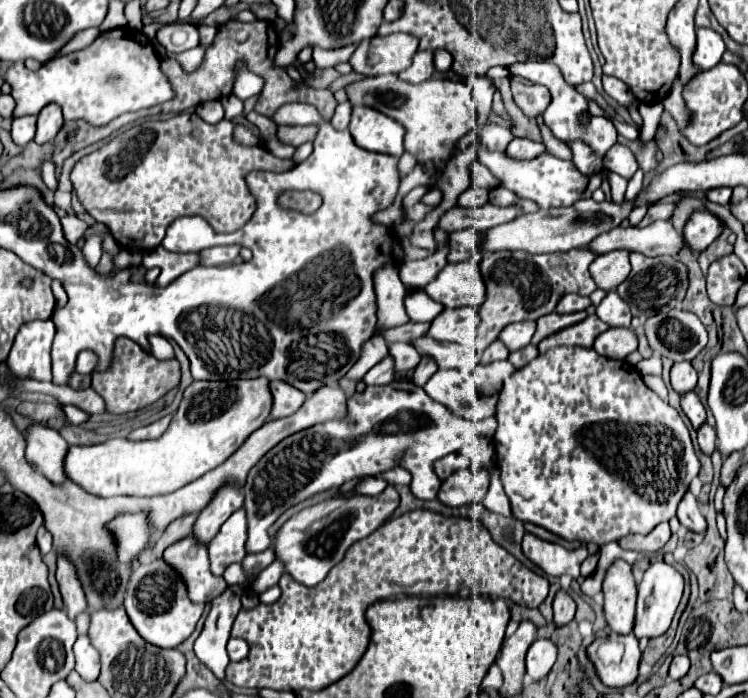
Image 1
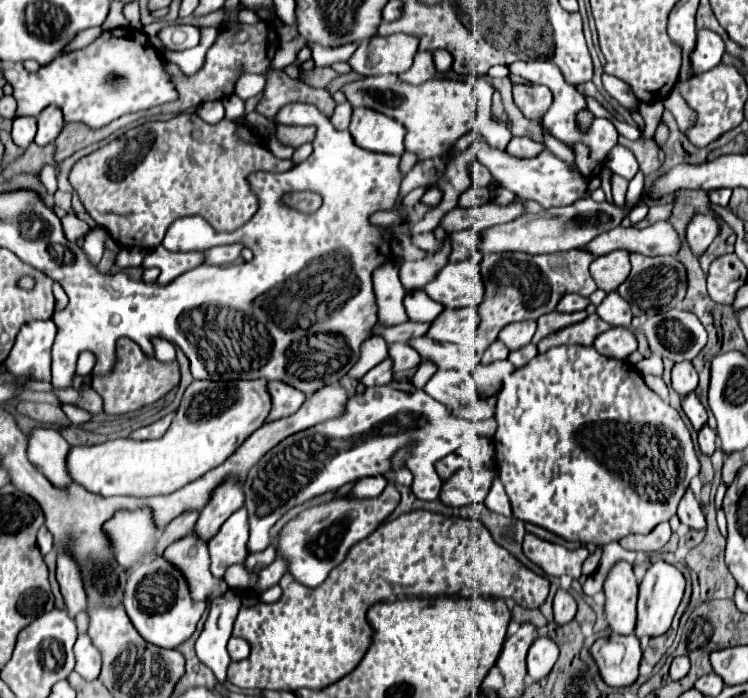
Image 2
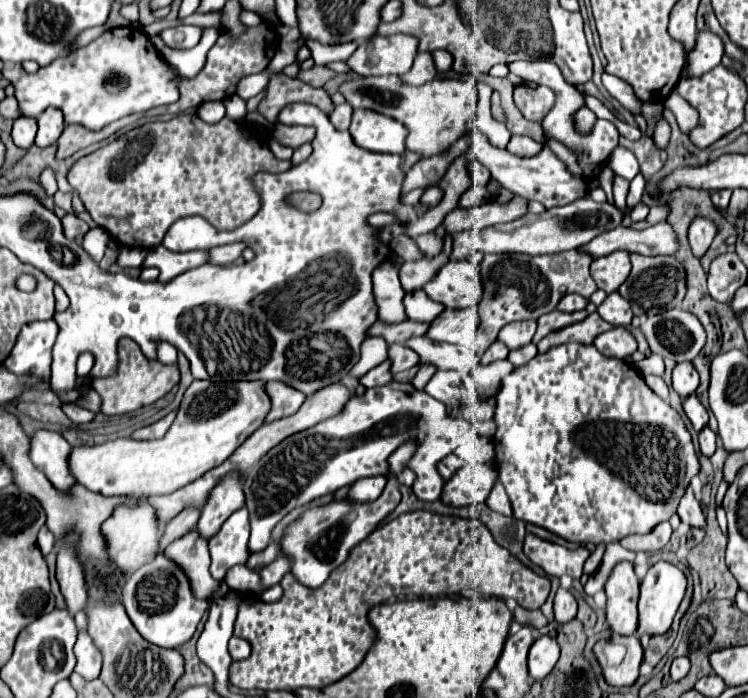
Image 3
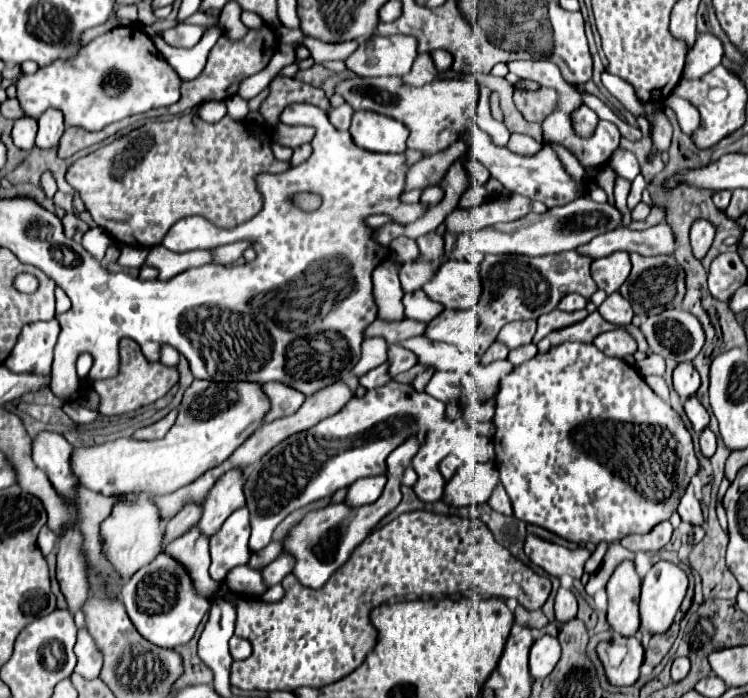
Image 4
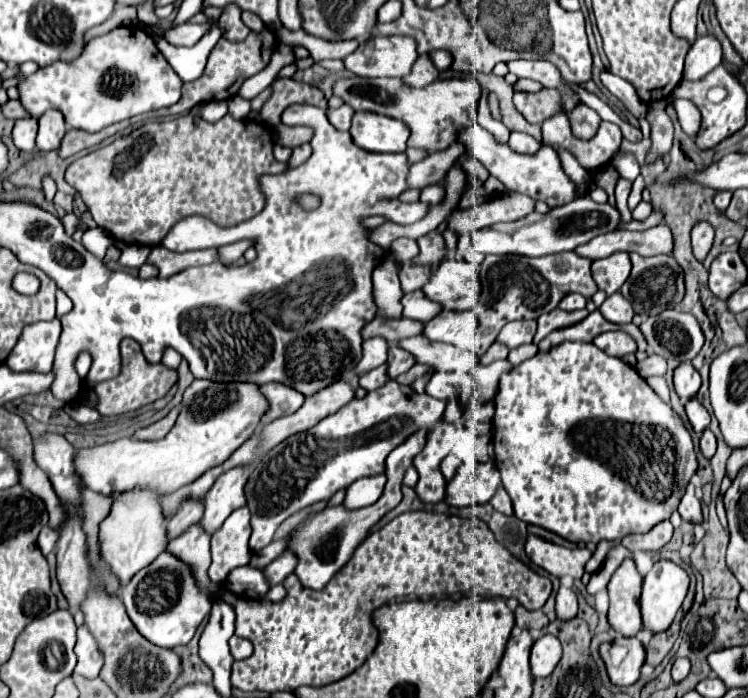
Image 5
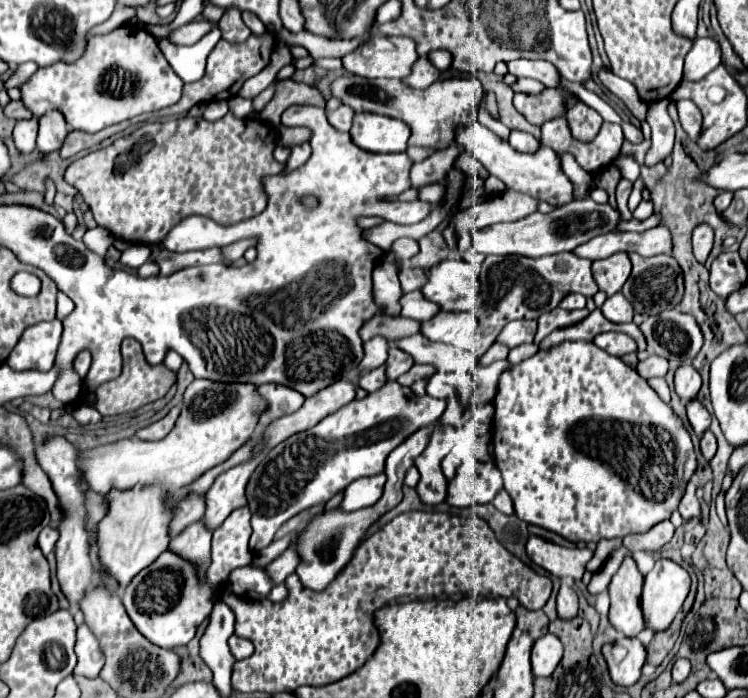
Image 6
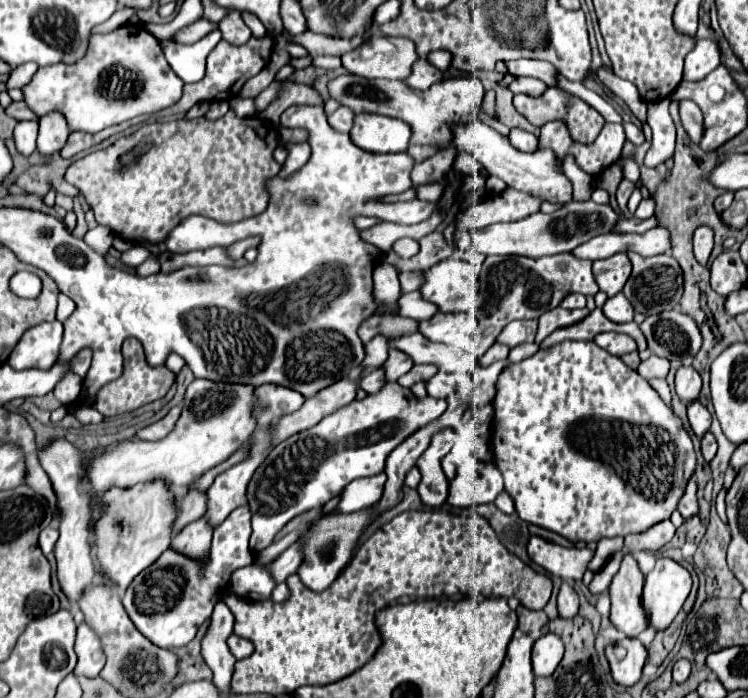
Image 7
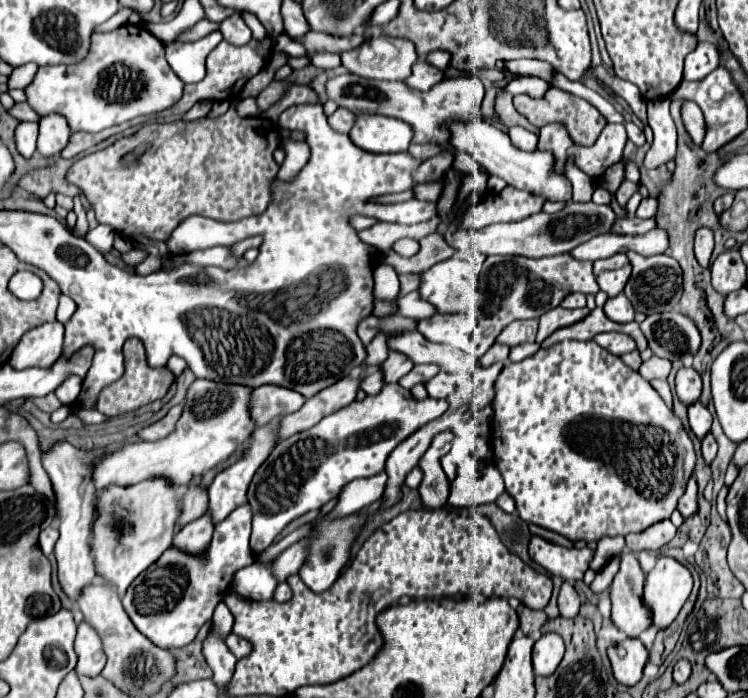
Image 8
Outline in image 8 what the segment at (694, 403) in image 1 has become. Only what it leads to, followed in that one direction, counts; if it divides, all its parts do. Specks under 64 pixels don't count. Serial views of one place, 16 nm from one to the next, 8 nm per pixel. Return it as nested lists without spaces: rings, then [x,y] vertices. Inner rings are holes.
[[[696,402],[696,404],[692,404],[688,408],[688,418],[690,418],[692,432],[696,434],[698,440],[702,440],[710,432],[710,428],[712,428],[712,414],[706,410],[706,406]]]

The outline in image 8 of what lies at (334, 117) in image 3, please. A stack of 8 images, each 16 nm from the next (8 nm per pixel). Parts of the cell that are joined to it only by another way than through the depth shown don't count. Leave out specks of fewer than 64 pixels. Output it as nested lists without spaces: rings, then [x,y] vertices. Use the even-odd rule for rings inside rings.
[[[338,108],[332,116],[328,116],[328,124],[340,134],[348,134],[352,124],[354,124],[354,120],[356,120],[356,116],[346,108]]]

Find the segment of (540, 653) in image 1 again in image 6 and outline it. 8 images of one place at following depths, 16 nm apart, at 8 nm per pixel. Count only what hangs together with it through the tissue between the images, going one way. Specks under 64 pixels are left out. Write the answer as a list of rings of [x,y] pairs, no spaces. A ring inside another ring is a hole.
[[[544,634],[534,642],[532,648],[532,672],[534,676],[550,676],[562,660],[564,646],[558,636]]]

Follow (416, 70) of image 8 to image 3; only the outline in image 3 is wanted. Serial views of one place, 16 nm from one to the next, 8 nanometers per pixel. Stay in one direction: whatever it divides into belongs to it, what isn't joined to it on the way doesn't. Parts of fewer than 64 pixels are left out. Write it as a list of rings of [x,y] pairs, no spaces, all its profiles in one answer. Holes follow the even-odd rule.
[[[422,52],[422,54],[416,56],[414,66],[410,68],[410,72],[406,72],[402,76],[402,80],[406,84],[412,84],[412,86],[422,86],[422,84],[434,80],[436,74],[438,74],[438,70],[436,70],[436,66],[432,62],[432,56],[428,52]]]

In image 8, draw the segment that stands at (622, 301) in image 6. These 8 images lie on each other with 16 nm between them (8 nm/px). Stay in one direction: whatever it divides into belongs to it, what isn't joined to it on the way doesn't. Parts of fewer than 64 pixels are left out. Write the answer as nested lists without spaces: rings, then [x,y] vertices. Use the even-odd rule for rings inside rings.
[[[624,294],[608,298],[608,302],[604,304],[604,312],[614,322],[632,322],[634,320],[634,308]]]

